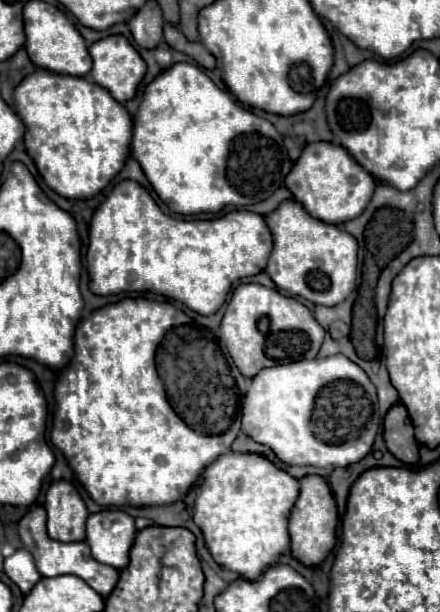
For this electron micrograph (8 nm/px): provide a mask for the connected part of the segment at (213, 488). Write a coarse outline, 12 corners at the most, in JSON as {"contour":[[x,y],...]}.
{"contour":[[224,453],[194,503],[214,561],[258,579],[288,549],[300,483]]}

